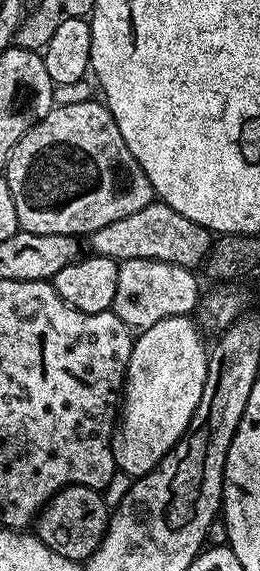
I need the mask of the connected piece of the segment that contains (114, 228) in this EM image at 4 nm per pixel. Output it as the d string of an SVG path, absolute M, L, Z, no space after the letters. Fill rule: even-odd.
M161 201L144 205L144 209L137 213L120 217L120 221L111 221L88 236L89 250L100 257L116 259L119 263L129 259L168 261L172 265L191 269L201 268L205 264L211 242L212 233L207 227L196 225L196 221L188 221L184 213L176 213L176 209Z

